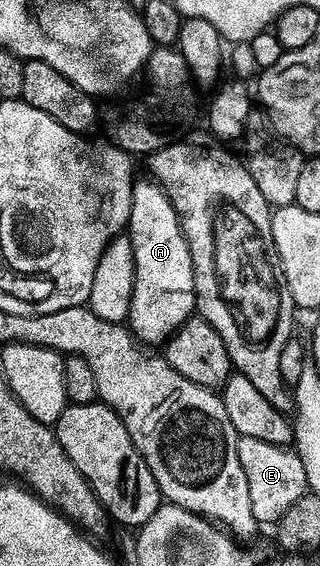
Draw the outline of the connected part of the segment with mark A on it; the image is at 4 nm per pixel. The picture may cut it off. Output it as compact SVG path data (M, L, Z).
M149 178L144 179L138 179L134 183L133 205L127 229L127 237L134 248L135 262L134 294L131 298L127 327L142 345L158 344L161 346L170 340L188 320L192 320L197 312L195 266L191 262L191 250L187 246L187 238L183 234L179 214L175 214L175 206L171 206L160 184Z

